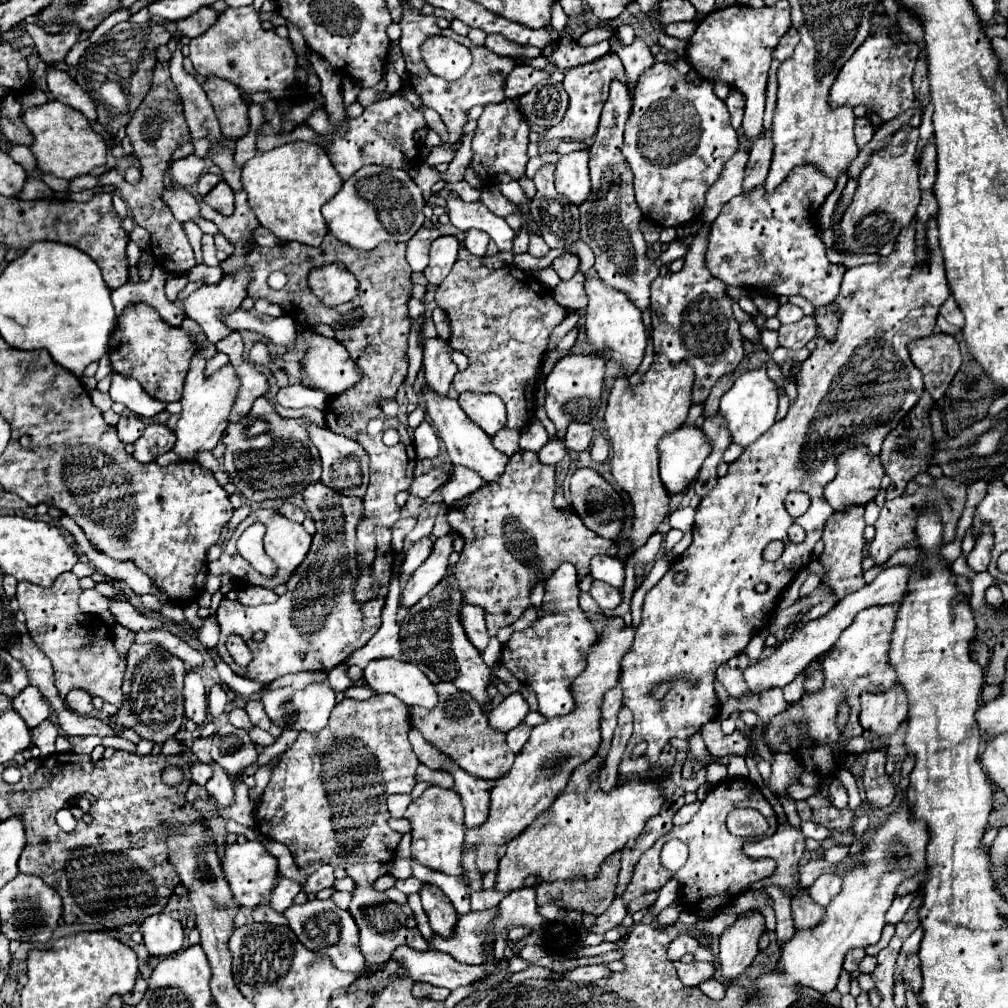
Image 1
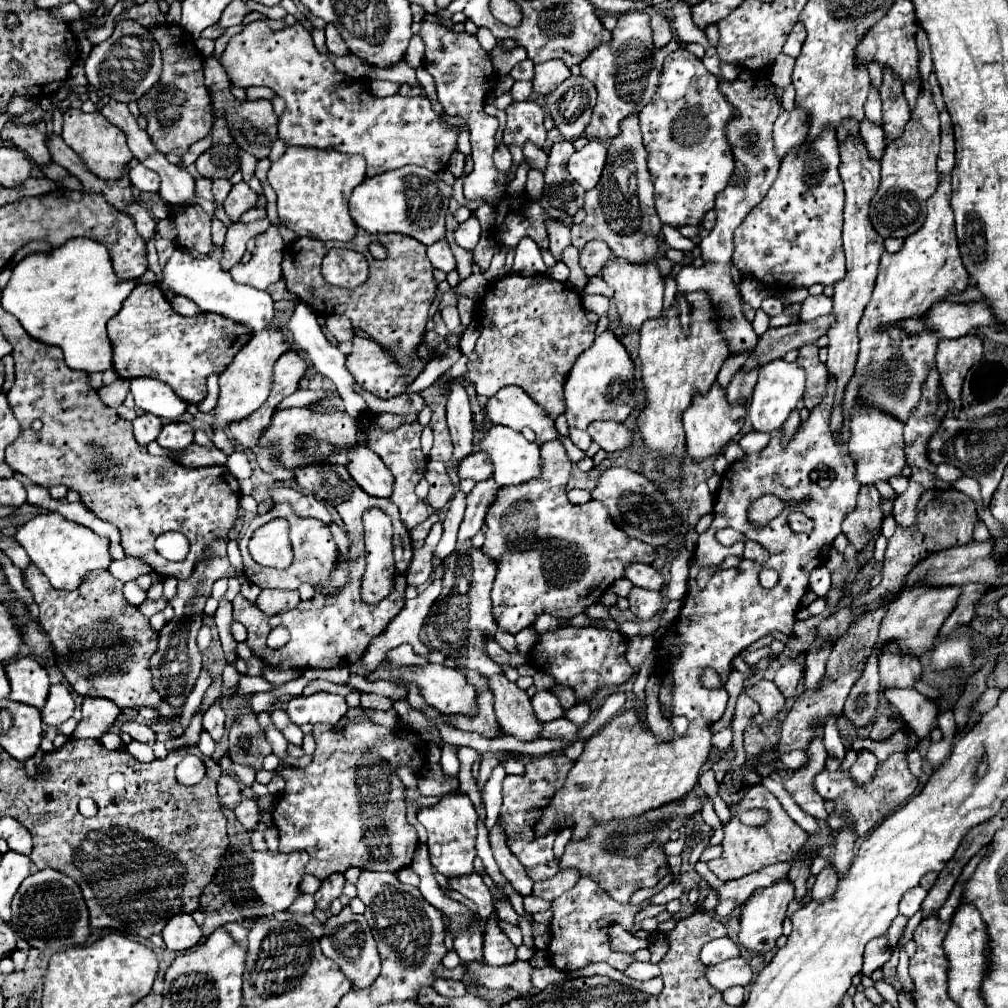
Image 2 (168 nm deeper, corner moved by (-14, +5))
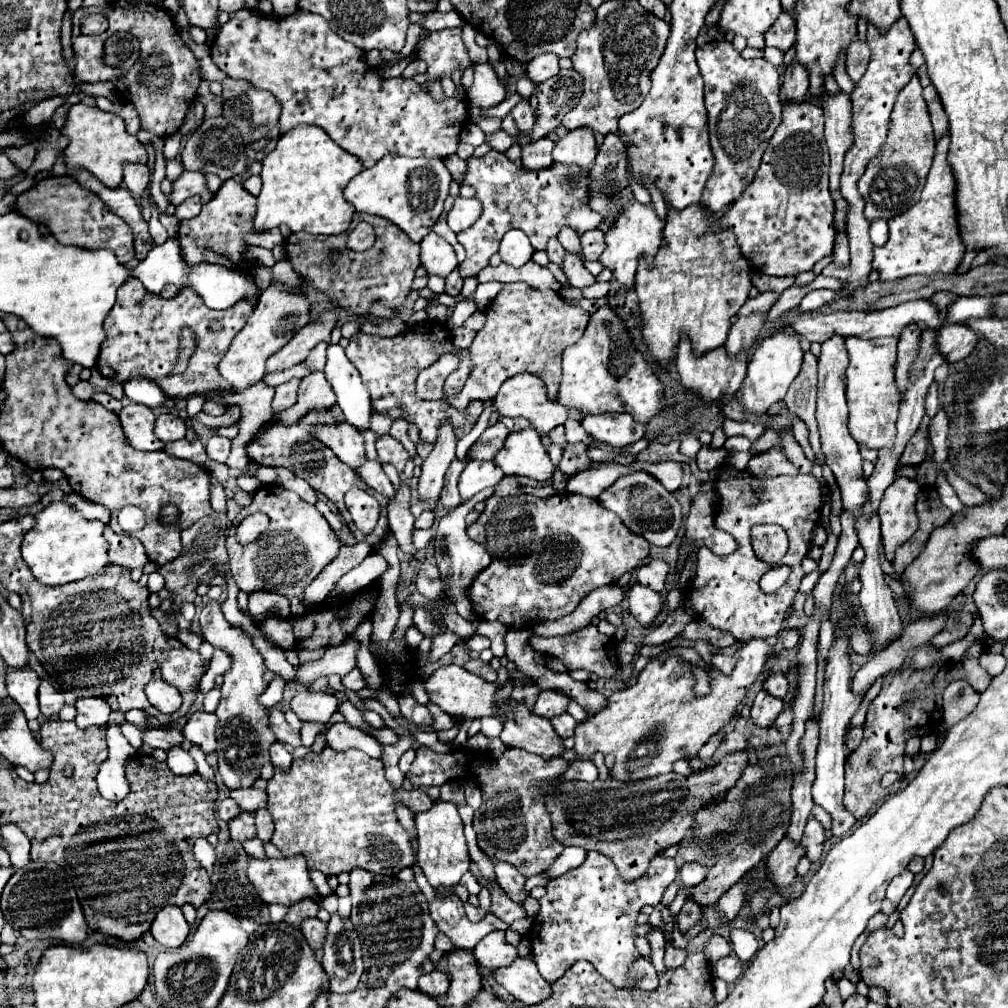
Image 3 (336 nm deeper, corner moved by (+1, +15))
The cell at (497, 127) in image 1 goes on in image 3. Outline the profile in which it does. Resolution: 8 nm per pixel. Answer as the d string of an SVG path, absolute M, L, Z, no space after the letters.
M520 101L520 103L512 109L510 115L514 117L516 127L518 127L520 133L526 133L526 131L532 129L532 125L534 125L534 123L532 123L532 107L530 107L528 101Z

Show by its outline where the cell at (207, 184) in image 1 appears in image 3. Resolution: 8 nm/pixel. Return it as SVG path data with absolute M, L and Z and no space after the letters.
M182 171L182 175L172 183L172 193L170 193L170 203L180 205L192 195L202 195L206 191L206 179L201 171Z

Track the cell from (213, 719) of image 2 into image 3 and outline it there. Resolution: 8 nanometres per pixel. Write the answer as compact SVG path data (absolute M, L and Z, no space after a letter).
M196 711L190 715L182 733L192 745L198 745L206 755L210 755L216 751L216 735L214 735L216 723L218 719L214 713Z

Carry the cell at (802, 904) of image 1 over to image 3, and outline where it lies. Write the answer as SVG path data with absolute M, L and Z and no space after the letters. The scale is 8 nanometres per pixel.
M810 813L808 817L808 825L804 829L804 841L802 845L806 847L806 857L816 863L820 861L820 853L822 853L822 845L824 845L824 827L822 823L814 817L814 813Z

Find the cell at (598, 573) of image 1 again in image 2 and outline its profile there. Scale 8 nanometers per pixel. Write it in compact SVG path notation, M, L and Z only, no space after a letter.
M631 563L625 571L625 577L643 589L653 589L659 591L663 587L663 577L659 571L655 571L651 565L643 565L643 563Z

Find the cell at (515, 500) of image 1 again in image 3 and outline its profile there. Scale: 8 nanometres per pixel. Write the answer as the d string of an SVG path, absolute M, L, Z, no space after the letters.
M504 477L498 483L496 493L486 499L486 509L468 525L468 537L484 545L492 555L492 563L478 573L468 589L476 617L482 621L500 621L514 629L532 629L542 621L554 621L572 613L590 591L616 583L624 573L638 569L650 553L650 543L634 535L616 513L604 509L596 499L570 493L540 499L522 493L518 477Z

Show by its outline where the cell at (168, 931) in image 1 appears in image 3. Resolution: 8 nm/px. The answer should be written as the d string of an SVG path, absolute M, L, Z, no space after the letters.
M168 905L156 915L150 933L166 949L176 949L182 947L186 937L190 935L190 925L186 923L180 907Z

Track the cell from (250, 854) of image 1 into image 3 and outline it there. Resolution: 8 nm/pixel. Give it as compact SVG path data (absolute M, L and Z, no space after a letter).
M284 857L284 859L248 859L248 877L256 887L264 903L278 903L292 907L304 897L320 901L316 887L308 875L304 857Z

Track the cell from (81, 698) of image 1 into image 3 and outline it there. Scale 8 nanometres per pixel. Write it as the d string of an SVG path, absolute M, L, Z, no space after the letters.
M90 697L90 699L78 699L76 701L76 725L80 729L86 729L90 725L106 725L108 723L108 715L110 715L110 705L100 699L100 697Z

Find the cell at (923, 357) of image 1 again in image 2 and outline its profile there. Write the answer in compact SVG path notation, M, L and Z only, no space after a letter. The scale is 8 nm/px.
M973 333L957 339L939 341L935 363L941 375L943 389L955 407L961 405L961 385L965 375L973 367L973 363L981 359L981 355L983 355L981 337Z

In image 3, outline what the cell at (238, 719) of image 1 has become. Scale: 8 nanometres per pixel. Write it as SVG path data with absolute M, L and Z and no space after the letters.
M280 741L272 745L270 755L272 755L272 765L274 765L276 769L284 769L284 771L290 769L290 765L292 765L292 755L284 749L284 745L282 745Z

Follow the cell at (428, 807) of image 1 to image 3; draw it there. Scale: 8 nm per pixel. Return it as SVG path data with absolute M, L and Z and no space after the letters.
M436 801L430 811L416 815L416 827L418 827L418 865L424 871L428 883L438 887L454 887L460 883L462 875L470 869L470 855L468 845L464 837L464 823L458 815L458 809L454 803Z

